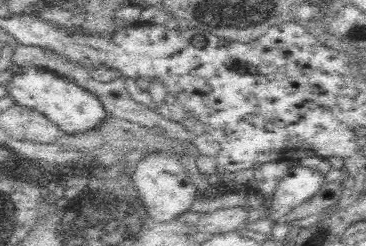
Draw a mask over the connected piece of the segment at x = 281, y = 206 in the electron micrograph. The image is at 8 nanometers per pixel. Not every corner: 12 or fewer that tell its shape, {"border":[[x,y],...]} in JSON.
{"border":[[290,164],[275,188],[269,212],[277,221],[313,197],[331,177],[315,168]]}

